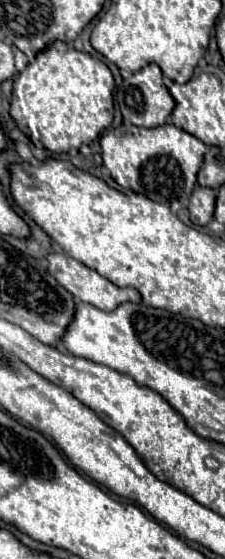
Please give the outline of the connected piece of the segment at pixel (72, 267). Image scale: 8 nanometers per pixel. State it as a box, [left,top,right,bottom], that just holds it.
[48,252,142,312]

